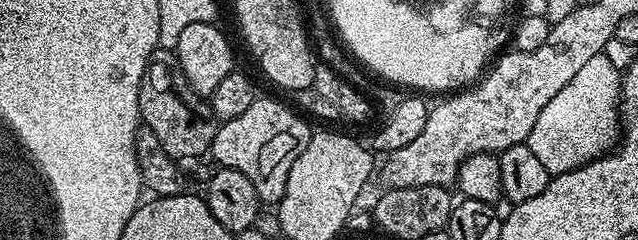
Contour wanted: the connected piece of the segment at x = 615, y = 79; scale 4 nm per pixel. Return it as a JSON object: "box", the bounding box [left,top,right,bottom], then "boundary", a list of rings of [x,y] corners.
{"box":[525,53,622,176],"boundary":[[[605,53],[592,56],[592,60],[588,60],[588,64],[584,64],[584,68],[580,68],[580,72],[576,72],[576,76],[572,76],[572,80],[568,80],[568,84],[564,84],[564,88],[560,88],[560,92],[556,92],[552,100],[548,100],[548,104],[544,104],[544,112],[536,116],[536,125],[527,136],[525,145],[532,148],[532,153],[540,159],[540,164],[544,164],[544,168],[548,168],[551,176],[587,166],[588,163],[595,162],[603,154],[615,149],[620,138],[622,101],[622,74],[614,67],[612,60],[606,58]]]}

